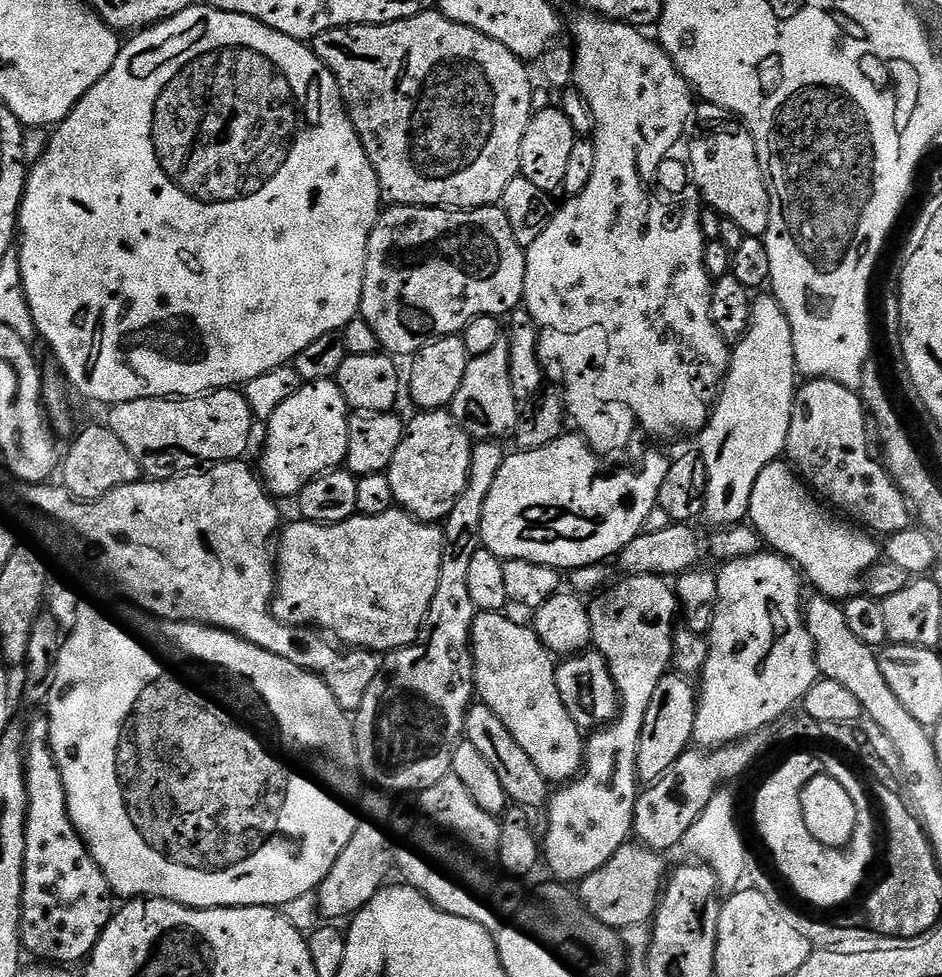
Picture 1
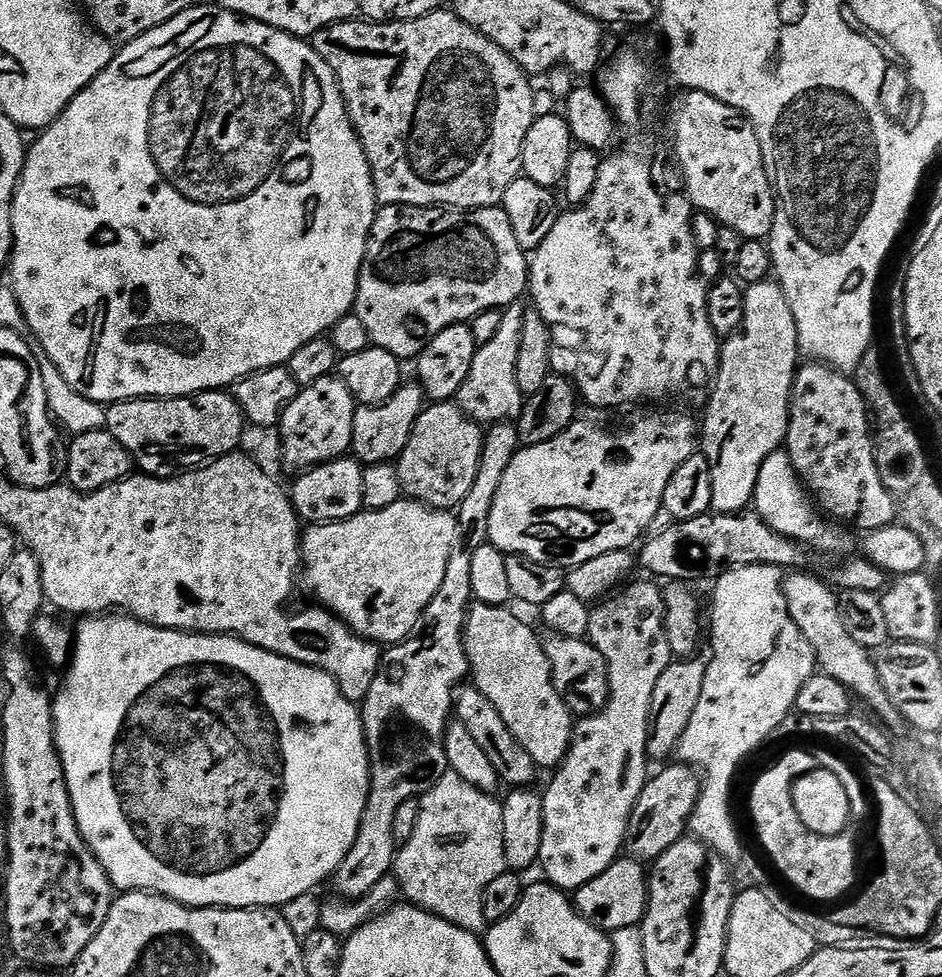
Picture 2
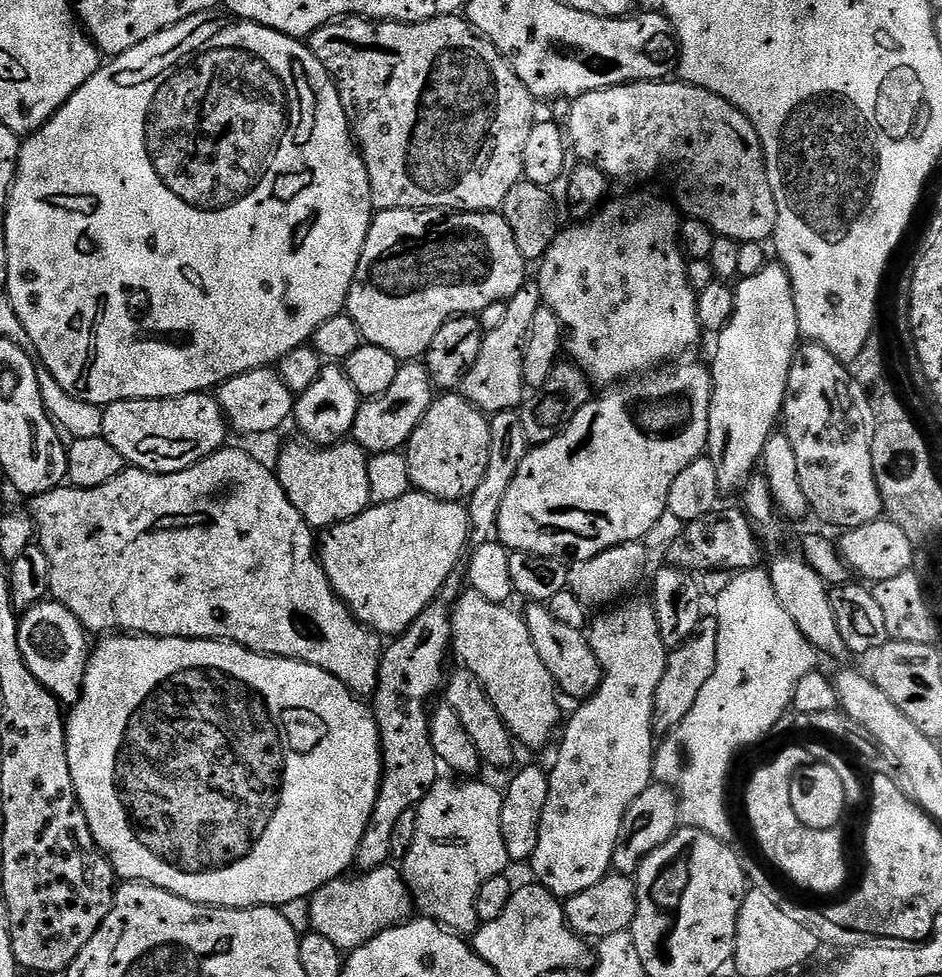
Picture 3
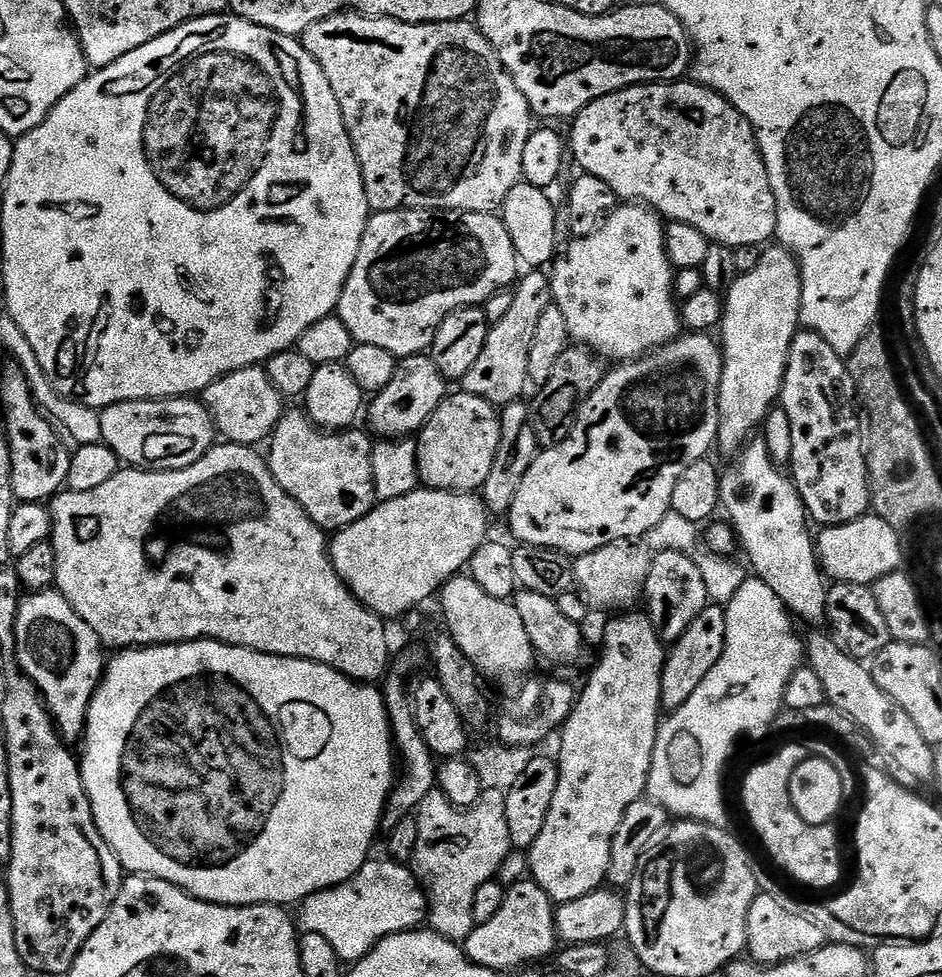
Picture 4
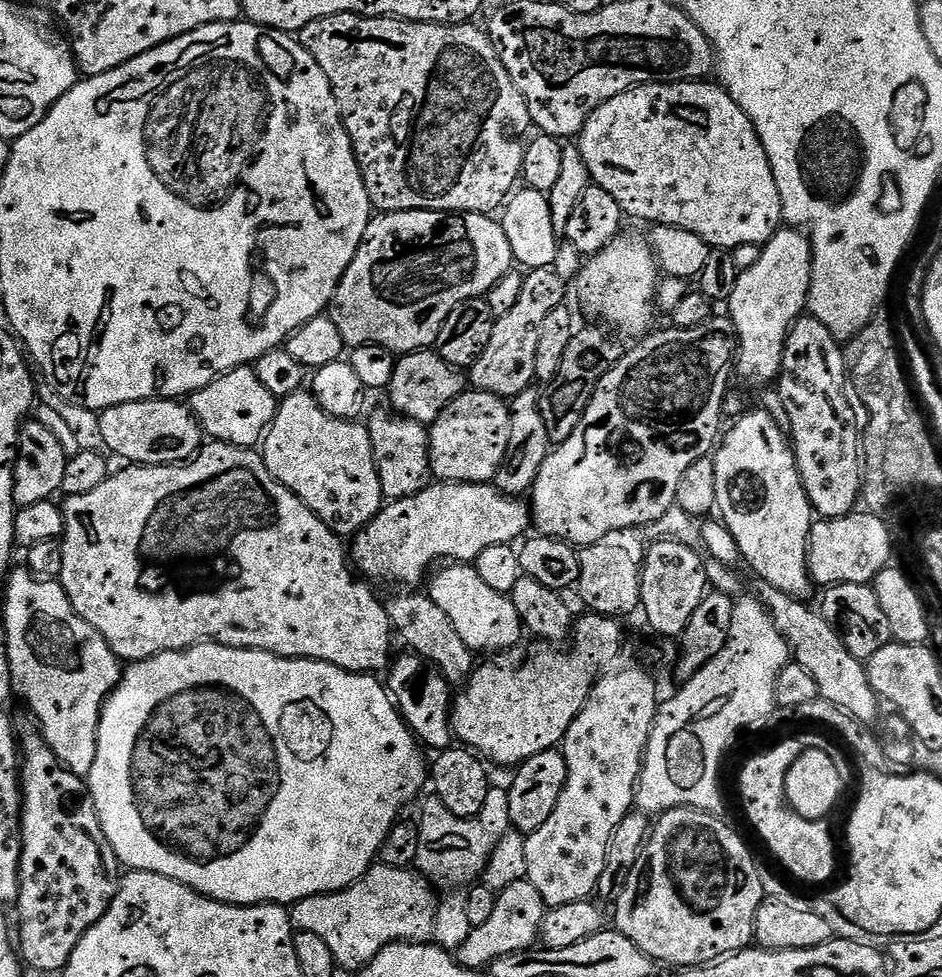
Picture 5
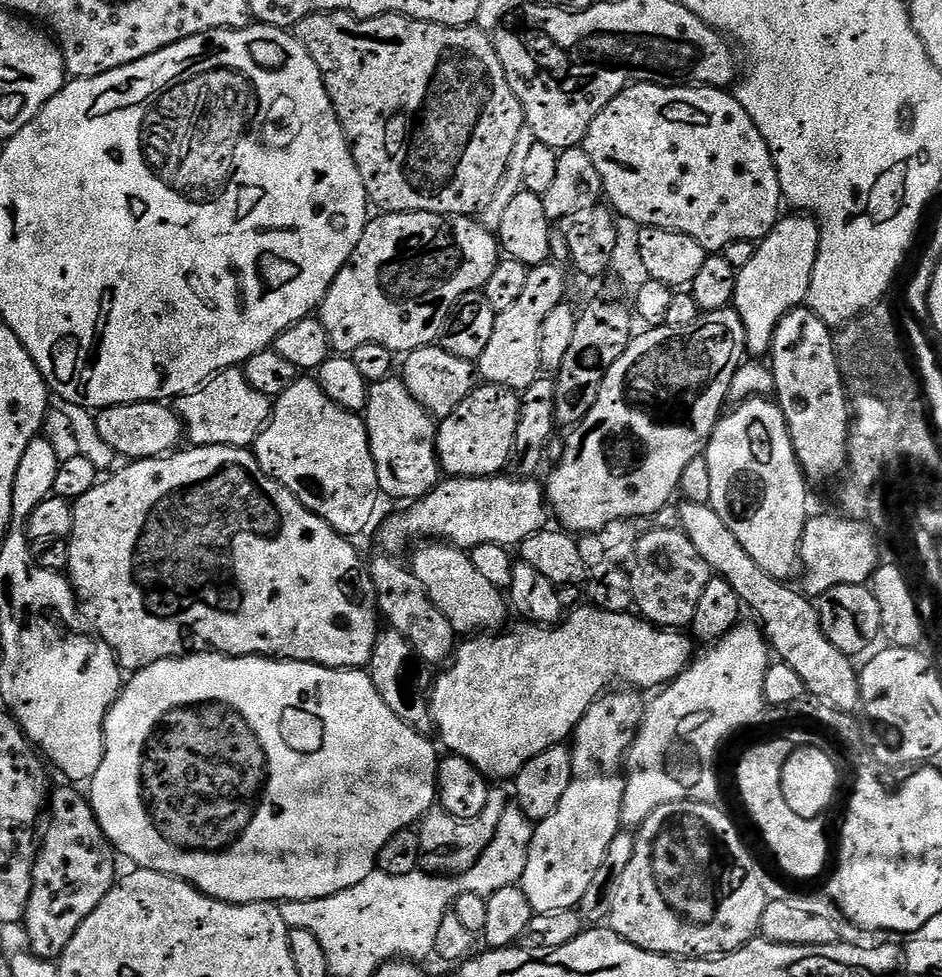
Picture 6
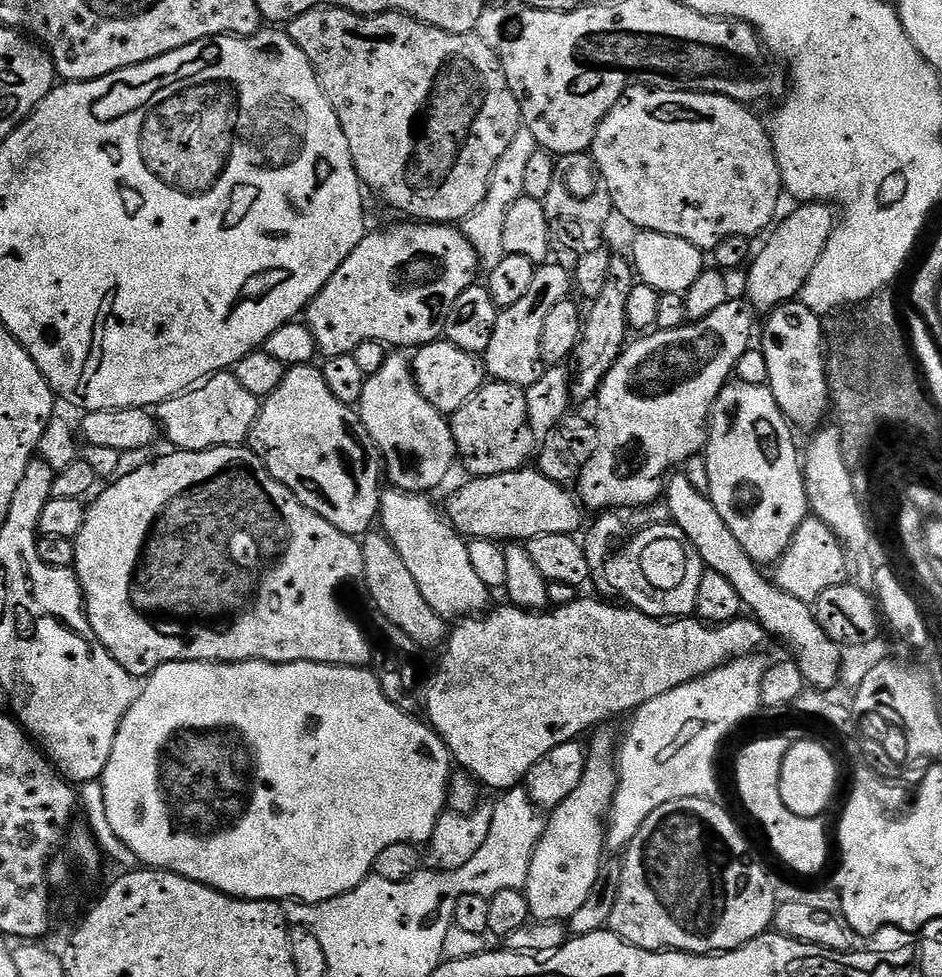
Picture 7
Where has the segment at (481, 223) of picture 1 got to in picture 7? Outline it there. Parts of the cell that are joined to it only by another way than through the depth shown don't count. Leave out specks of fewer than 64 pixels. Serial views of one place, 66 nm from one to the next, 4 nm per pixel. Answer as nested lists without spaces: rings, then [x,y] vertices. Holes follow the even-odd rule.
[[[427,222],[404,223],[408,224],[396,224],[393,228],[369,231],[364,235],[346,262],[334,270],[330,282],[326,282],[308,304],[306,323],[316,338],[321,357],[351,356],[362,342],[378,342],[396,350],[415,350],[423,344],[433,344],[444,336],[444,324],[454,302],[477,283],[476,271],[480,272],[482,268],[480,260],[459,227]]]

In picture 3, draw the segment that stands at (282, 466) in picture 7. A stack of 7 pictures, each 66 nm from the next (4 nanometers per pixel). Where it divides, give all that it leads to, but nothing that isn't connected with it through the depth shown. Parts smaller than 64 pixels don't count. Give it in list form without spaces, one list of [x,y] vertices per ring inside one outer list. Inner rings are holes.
[[[300,442],[304,444],[288,444],[280,452],[280,461],[274,464],[274,471],[278,482],[282,486],[282,490],[286,490],[286,498],[290,498],[290,502],[294,502],[294,510],[298,510],[298,514],[302,514],[304,521],[312,527],[313,530],[327,530],[335,526],[346,522],[350,518],[354,518],[358,514],[362,514],[372,504],[370,498],[370,470],[368,469],[368,457],[369,453],[360,448],[354,442],[341,442],[339,444],[329,444],[327,446],[313,446],[308,442]]]

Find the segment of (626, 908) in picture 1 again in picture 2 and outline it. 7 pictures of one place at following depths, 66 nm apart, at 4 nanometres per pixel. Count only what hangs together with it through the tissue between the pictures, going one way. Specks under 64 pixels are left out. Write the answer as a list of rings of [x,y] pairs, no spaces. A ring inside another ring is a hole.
[[[618,858],[598,878],[586,882],[586,886],[575,889],[576,911],[586,918],[595,928],[609,934],[623,927],[634,927],[643,921],[644,911],[648,908],[648,878],[645,865],[639,860]]]

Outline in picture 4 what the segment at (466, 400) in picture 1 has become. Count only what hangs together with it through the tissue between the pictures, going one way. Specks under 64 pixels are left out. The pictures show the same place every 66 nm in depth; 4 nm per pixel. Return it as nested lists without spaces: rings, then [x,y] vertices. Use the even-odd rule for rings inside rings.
[[[528,270],[525,273],[515,285],[514,303],[510,311],[497,324],[489,327],[486,346],[482,346],[482,354],[478,354],[474,366],[470,366],[462,381],[463,391],[478,398],[486,398],[486,402],[497,406],[509,404],[525,395],[524,388],[529,387],[530,346],[534,343],[534,326],[538,326],[546,306],[554,303],[549,273],[544,270]]]

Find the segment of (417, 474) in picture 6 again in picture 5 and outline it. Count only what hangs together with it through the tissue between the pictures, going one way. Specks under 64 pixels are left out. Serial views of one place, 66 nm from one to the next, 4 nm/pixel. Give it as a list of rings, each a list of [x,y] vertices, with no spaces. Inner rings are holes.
[[[395,411],[376,412],[366,420],[370,442],[374,446],[374,462],[378,470],[378,482],[382,482],[385,501],[410,498],[428,487],[432,471],[428,453],[428,428],[397,414]]]

